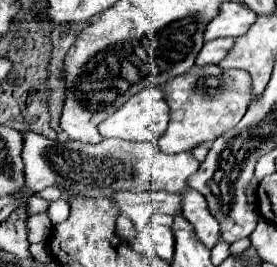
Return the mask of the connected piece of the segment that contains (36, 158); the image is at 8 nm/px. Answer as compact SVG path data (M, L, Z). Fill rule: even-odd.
M24 134L22 162L26 188L30 194L40 194L50 186L62 190L64 194L84 198L106 198L122 190L166 190L172 194L182 194L184 216L194 226L198 240L206 248L212 248L220 240L220 226L210 214L206 198L198 194L198 190L190 190L190 186L186 186L190 174L194 174L200 166L190 152L162 154L162 150L158 150L158 146L152 142L124 142L120 138L102 140L100 144L84 144L74 140L62 144L58 140L50 140L44 134Z

